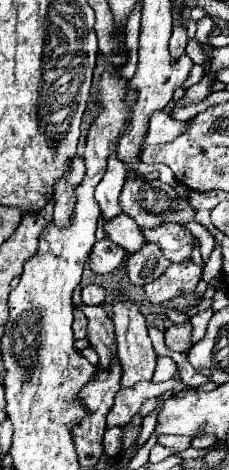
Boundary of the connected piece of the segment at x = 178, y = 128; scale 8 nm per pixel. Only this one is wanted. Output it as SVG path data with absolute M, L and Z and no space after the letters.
M157 111L149 117L149 127L147 127L147 135L145 135L145 143L147 145L159 145L159 143L167 143L173 141L175 137L181 135L181 131L185 131L185 123L171 119L167 113Z

